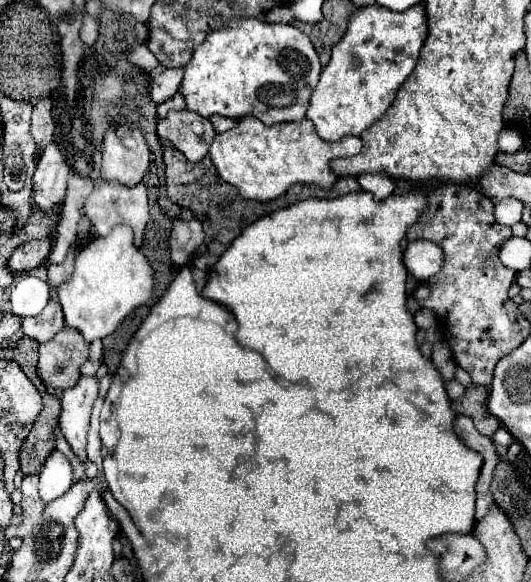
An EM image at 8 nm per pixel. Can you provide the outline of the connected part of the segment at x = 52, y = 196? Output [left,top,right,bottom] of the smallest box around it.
[34,142,72,210]

